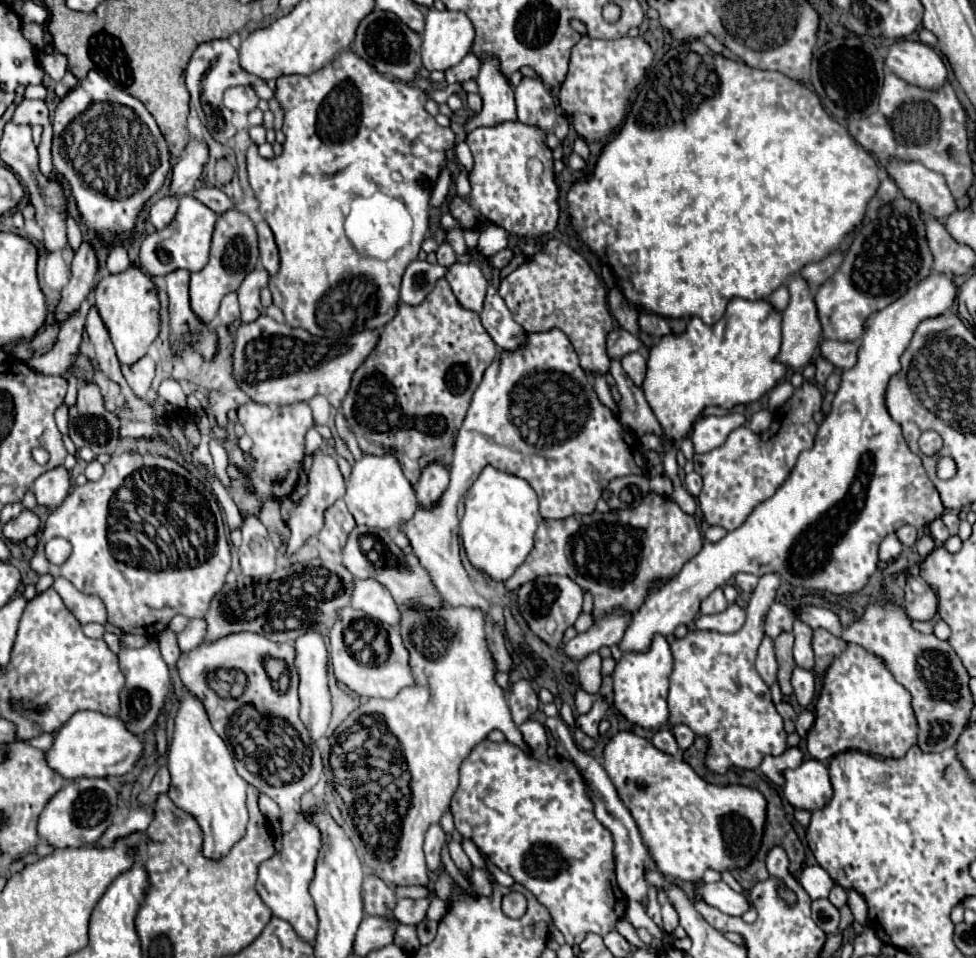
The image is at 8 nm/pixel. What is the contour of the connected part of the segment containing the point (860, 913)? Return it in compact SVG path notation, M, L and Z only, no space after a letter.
M856 891L848 893L848 907L854 915L854 921L858 921L858 923L866 921L866 901Z

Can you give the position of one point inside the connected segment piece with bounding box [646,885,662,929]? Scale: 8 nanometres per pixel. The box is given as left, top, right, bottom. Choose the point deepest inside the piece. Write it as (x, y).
(653, 909)

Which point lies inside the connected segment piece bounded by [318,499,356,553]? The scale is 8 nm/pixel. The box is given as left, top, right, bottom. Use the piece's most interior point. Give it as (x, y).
(339, 523)

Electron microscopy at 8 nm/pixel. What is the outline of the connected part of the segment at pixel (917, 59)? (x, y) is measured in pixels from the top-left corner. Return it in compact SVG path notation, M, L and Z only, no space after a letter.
M896 41L888 49L888 59L884 59L884 63L894 75L922 89L936 89L946 83L948 71L942 57L920 41Z

